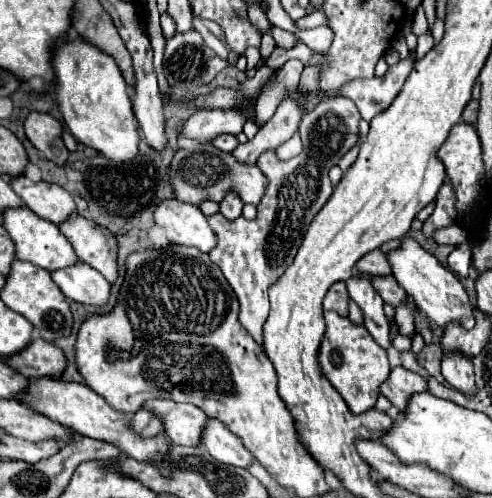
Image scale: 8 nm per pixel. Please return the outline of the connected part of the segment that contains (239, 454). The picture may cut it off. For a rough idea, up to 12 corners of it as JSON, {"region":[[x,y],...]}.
{"region":[[208,419],[202,445],[216,461],[246,469],[254,457],[220,421]]}

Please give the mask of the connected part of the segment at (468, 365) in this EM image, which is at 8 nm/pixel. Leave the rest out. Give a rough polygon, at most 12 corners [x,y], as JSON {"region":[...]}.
{"region":[[460,353],[442,361],[446,383],[474,397],[472,361]]}

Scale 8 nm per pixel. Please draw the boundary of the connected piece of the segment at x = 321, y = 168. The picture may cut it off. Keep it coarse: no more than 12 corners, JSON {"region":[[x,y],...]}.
{"region":[[350,99],[302,117],[304,151],[256,161],[270,181],[254,221],[208,217],[210,259],[258,345],[268,287],[332,195],[358,143]]}

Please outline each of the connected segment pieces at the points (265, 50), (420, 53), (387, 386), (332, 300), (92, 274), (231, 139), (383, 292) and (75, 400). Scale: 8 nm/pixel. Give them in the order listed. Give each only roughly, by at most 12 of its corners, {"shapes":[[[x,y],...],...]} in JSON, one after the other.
{"shapes":[[[271,28],[262,36],[260,55],[266,60],[275,49]],[[430,31],[418,37],[418,59],[432,49],[434,39]],[[394,367],[380,393],[404,411],[412,393],[428,391],[428,381],[404,367]],[[334,283],[324,309],[348,315],[346,283]],[[86,263],[52,279],[76,303],[104,307],[112,285]],[[234,135],[214,137],[212,145],[232,153],[238,147]],[[392,275],[370,277],[378,295],[398,307],[404,289]],[[42,377],[26,405],[168,477],[172,441],[136,435],[88,385]]]}

